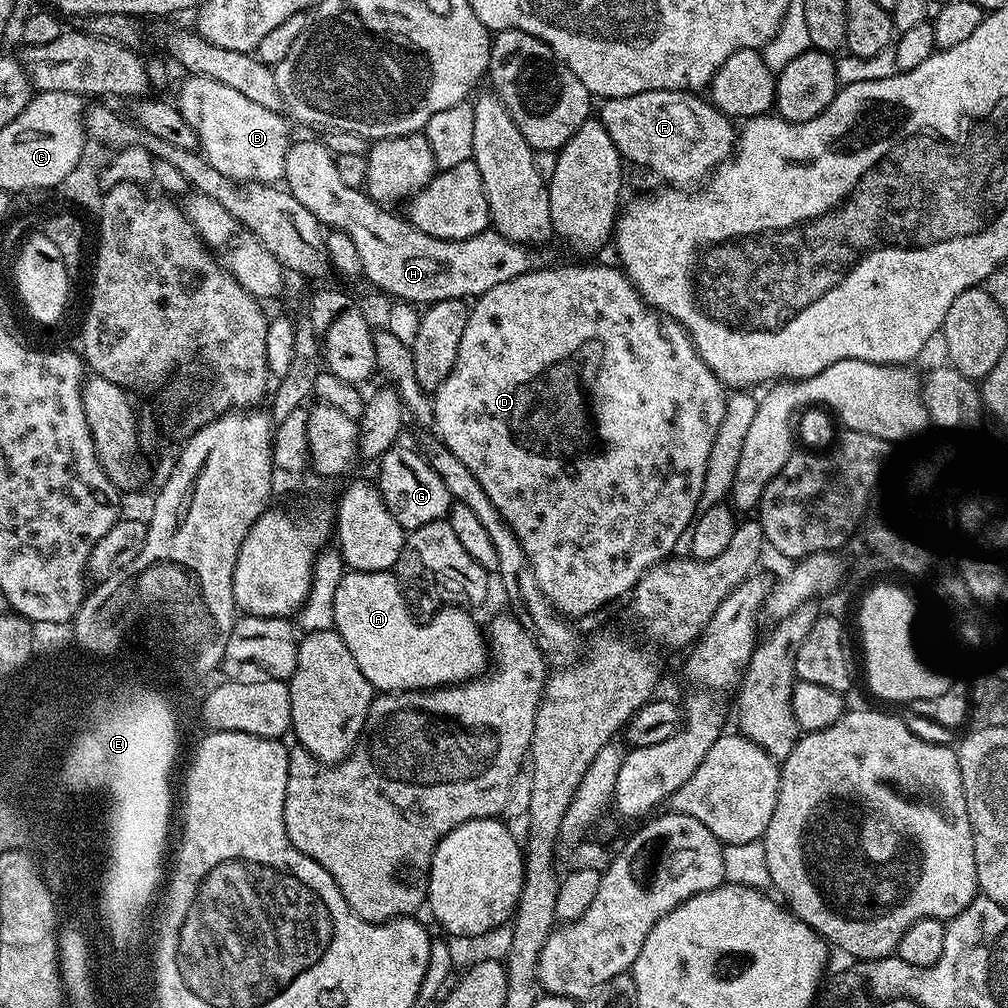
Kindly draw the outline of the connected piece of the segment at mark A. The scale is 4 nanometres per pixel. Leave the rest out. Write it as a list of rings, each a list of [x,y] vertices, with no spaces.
[[[345,571],[334,594],[334,630],[354,654],[358,670],[380,692],[442,688],[475,680],[489,667],[490,648],[471,611],[445,606],[429,624],[415,624],[400,584],[391,571]]]

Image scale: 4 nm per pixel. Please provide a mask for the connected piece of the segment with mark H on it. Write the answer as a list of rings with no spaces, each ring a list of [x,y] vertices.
[[[323,139],[300,140],[289,147],[286,154],[283,183],[314,218],[318,218],[325,229],[336,229],[345,232],[358,250],[363,279],[373,284],[373,289],[397,296],[400,300],[409,300],[412,304],[427,306],[437,304],[440,300],[462,300],[486,294],[486,290],[494,290],[494,286],[502,286],[502,282],[510,282],[510,278],[518,278],[527,272],[535,272],[549,263],[548,256],[536,246],[516,244],[494,230],[479,232],[470,238],[461,240],[443,240],[434,238],[422,230],[418,230],[403,215],[395,216],[385,205],[376,203],[367,191],[346,186],[338,175],[336,156],[324,144]]]

